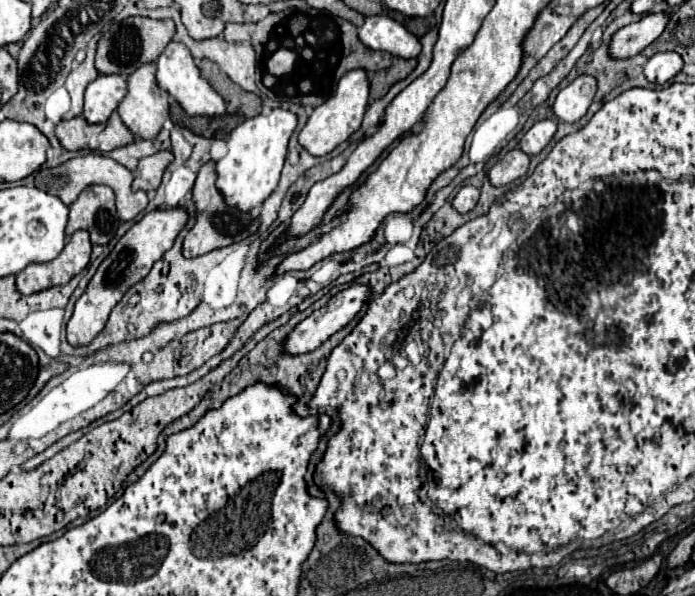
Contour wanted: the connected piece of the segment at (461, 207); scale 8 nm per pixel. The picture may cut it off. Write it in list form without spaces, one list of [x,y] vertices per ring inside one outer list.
[[[461,187],[461,191],[459,191],[459,193],[455,195],[455,199],[453,199],[453,207],[455,207],[461,215],[465,215],[465,213],[469,213],[471,209],[475,209],[477,201],[479,201],[479,189],[477,189],[477,187]]]

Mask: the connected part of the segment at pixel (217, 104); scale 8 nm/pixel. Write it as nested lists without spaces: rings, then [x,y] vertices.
[[[171,41],[165,47],[165,51],[159,55],[159,59],[157,59],[157,85],[161,89],[165,89],[169,95],[173,95],[187,115],[213,117],[213,115],[223,115],[225,113],[223,97],[209,85],[207,79],[201,77],[197,65],[193,63],[191,51],[181,41]]]

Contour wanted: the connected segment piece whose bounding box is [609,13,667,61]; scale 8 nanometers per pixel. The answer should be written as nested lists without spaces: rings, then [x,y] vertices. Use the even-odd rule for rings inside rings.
[[[649,13],[643,15],[637,23],[631,23],[619,29],[609,43],[611,59],[629,59],[639,55],[647,45],[651,45],[665,29],[667,15],[665,13]]]

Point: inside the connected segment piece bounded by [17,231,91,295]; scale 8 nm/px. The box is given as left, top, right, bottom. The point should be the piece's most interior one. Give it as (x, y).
(73, 259)

